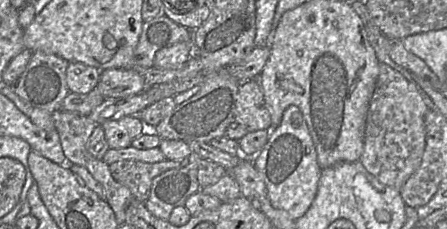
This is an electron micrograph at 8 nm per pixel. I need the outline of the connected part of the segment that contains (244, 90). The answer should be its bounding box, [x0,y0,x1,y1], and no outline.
[235,78,272,132]

